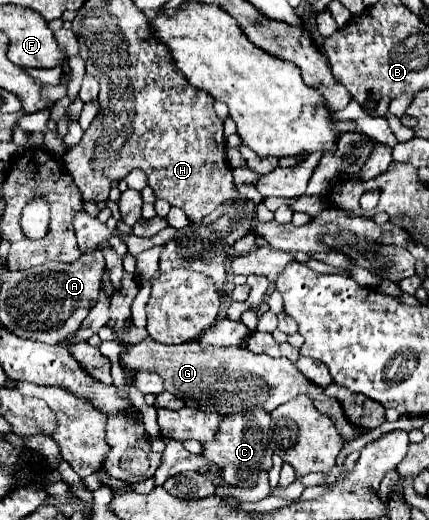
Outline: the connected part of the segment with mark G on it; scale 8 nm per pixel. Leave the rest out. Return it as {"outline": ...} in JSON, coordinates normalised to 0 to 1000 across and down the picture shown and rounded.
{"outline":[[[343,646],[333,658],[315,662],[301,677],[282,685],[282,700],[319,715],[329,712],[366,715],[380,727],[389,754],[408,758],[413,765],[427,765],[441,785],[506,788],[515,800],[585,785],[618,785],[622,792],[636,792],[646,781],[692,765],[697,758],[711,758],[748,796],[767,800],[781,812],[804,850],[832,842],[832,827],[823,827],[823,819],[804,812],[795,781],[786,781],[786,769],[758,765],[744,742],[720,742],[711,727],[692,719],[688,700],[674,696],[669,688],[590,681],[576,665],[487,669],[487,673],[469,673],[469,665],[450,665],[450,658],[422,665],[389,665]]]}

